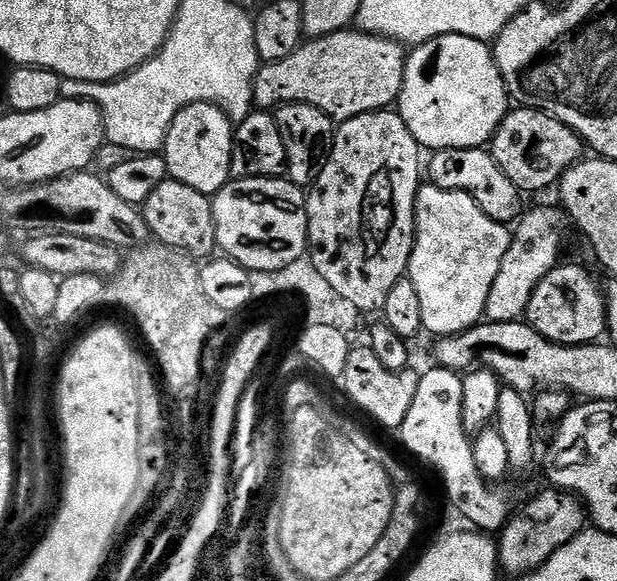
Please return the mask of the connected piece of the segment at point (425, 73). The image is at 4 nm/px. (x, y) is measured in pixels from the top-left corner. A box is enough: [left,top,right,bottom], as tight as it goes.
[395,35,511,150]

